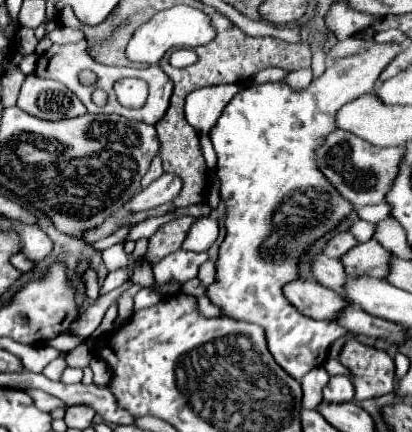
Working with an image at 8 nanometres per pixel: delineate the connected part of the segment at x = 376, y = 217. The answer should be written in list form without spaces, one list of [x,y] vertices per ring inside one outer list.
[[[381,202],[381,204],[375,204],[375,206],[365,206],[365,208],[357,210],[357,214],[363,220],[367,220],[367,222],[377,224],[377,222],[381,222],[381,220],[385,220],[385,218],[391,216],[391,206],[387,202]]]

